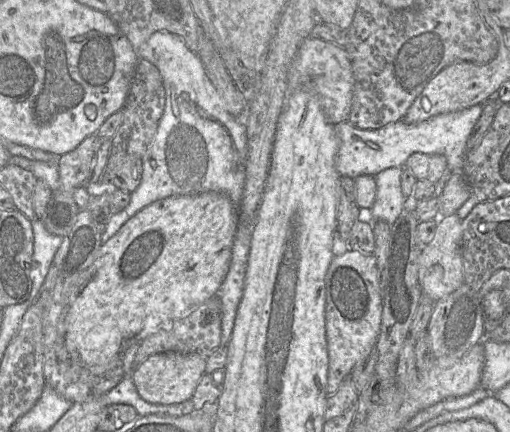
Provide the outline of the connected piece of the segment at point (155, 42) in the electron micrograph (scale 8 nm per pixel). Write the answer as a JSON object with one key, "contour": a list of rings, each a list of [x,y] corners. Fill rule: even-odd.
{"contour":[[[156,31],[151,34],[148,40],[141,45],[138,55],[158,68],[164,83],[165,109],[155,137],[142,158],[141,182],[131,192],[129,204],[122,211],[111,214],[101,235],[102,244],[117,233],[127,220],[158,200],[175,195],[217,192],[227,196],[236,207],[239,207],[244,191],[247,162],[245,122],[228,113],[198,55],[186,46],[180,36],[169,31]]]}

